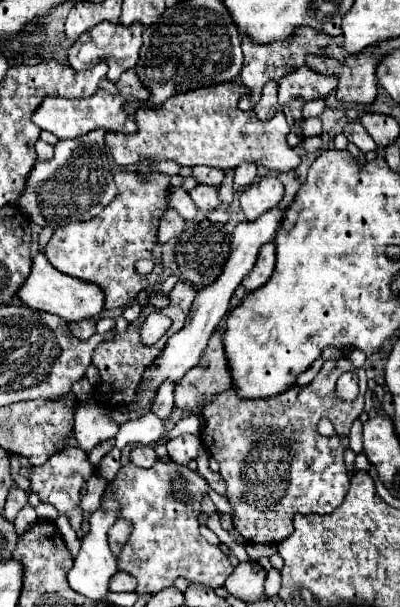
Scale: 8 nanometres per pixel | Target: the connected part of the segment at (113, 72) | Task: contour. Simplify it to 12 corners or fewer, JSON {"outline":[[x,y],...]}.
{"outline":[[102,22],[86,32],[100,58],[68,60],[86,70],[104,60],[106,78],[118,82],[134,68],[142,24]]}

